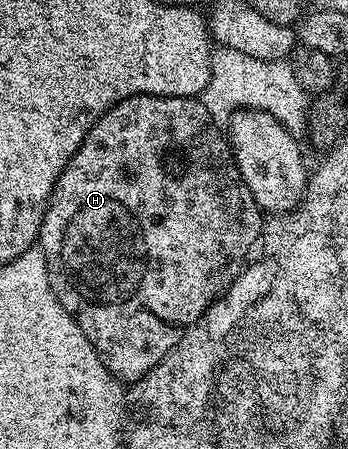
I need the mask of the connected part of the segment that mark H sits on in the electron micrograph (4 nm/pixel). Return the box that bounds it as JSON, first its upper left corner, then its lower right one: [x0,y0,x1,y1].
[38,96,262,382]

